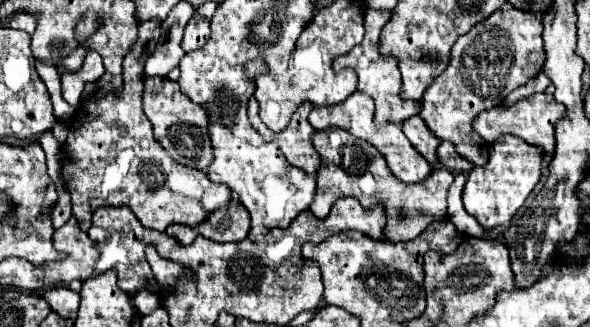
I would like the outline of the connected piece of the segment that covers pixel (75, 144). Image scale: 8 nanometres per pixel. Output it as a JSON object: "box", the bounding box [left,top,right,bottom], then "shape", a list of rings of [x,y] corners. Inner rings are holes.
{"box":[61,20,233,232],"shape":[[[147,20],[139,24],[139,42],[135,42],[135,46],[131,48],[131,54],[127,56],[127,62],[123,62],[121,94],[107,94],[107,98],[99,102],[81,104],[69,124],[69,136],[61,148],[61,176],[71,194],[73,216],[77,218],[79,228],[85,232],[89,230],[91,214],[97,208],[107,206],[107,204],[129,206],[131,212],[139,218],[139,222],[145,228],[163,232],[171,224],[183,224],[183,226],[193,228],[205,222],[217,208],[227,206],[233,200],[231,188],[227,188],[225,184],[211,182],[207,174],[201,170],[181,166],[153,138],[151,122],[145,118],[145,112],[141,106],[141,92],[143,92],[143,66],[147,58],[151,56],[151,52],[155,50],[155,42],[159,40],[159,26],[161,22],[155,22],[155,20]]]}

